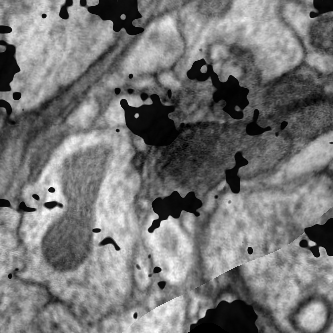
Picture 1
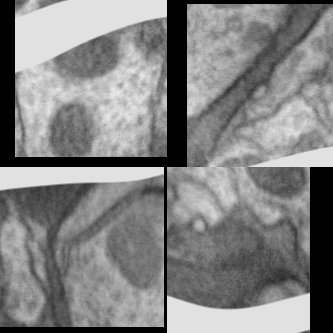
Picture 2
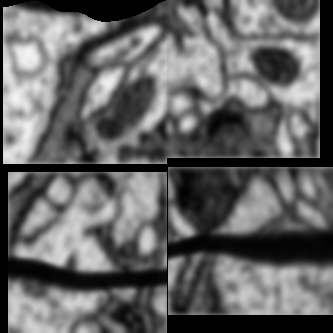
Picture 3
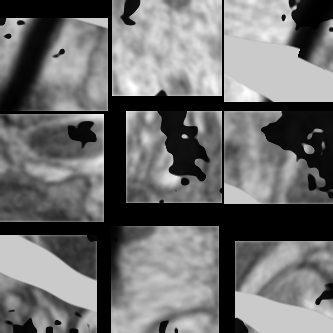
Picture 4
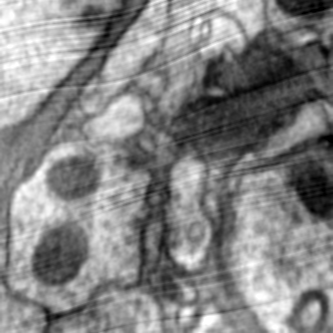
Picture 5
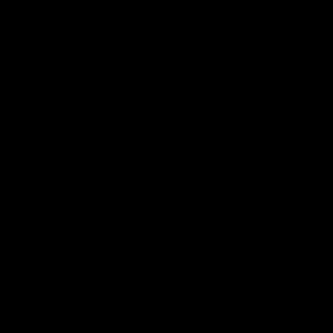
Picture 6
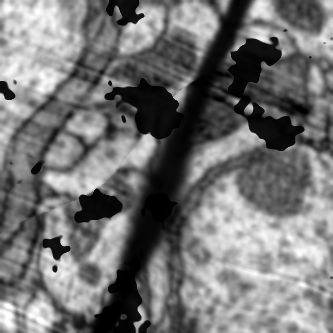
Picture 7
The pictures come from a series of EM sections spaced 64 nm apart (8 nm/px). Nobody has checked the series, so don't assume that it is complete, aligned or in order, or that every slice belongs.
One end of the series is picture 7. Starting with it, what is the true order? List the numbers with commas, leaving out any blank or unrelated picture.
7, 3, 4, 2, 5, 1

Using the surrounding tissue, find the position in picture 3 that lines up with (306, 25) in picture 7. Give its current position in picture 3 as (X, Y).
(280, 79)

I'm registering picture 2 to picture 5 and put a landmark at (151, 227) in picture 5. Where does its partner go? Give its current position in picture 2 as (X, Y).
(162, 108)

